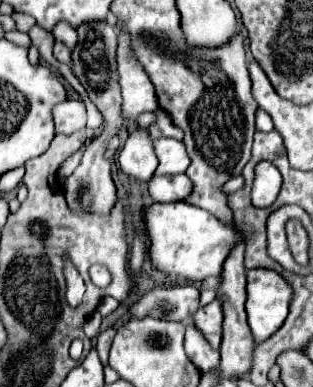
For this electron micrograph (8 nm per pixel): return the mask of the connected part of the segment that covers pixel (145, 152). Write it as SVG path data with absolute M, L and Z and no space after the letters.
M137 128L133 134L129 134L119 154L119 166L127 176L133 176L137 180L151 180L158 166L158 159L147 130Z

